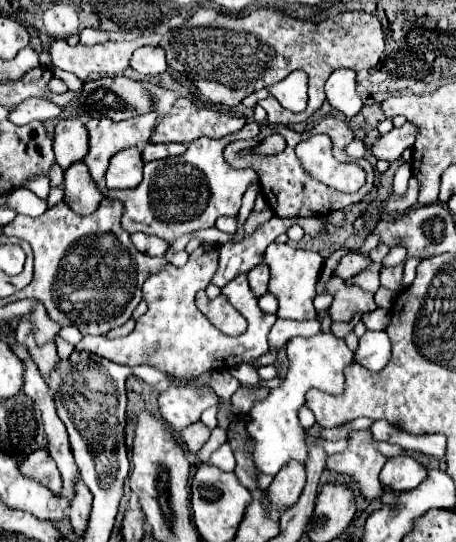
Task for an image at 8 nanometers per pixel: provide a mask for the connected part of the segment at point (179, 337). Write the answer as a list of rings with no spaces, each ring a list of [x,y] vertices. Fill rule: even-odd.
[[[202,243],[188,259],[184,267],[168,265],[160,273],[150,275],[142,287],[144,301],[148,303],[148,311],[136,321],[136,329],[122,339],[106,339],[106,337],[82,337],[80,343],[74,345],[78,351],[90,351],[98,357],[104,357],[122,365],[152,365],[160,371],[166,371],[174,377],[198,377],[204,371],[228,371],[238,363],[254,363],[268,351],[268,333],[276,323],[276,315],[266,315],[258,307],[258,299],[248,287],[246,275],[232,279],[222,287],[222,293],[228,297],[234,309],[238,309],[248,319],[248,329],[240,337],[228,337],[220,333],[202,313],[198,311],[194,297],[196,291],[206,289],[210,285],[212,275],[218,267],[218,247],[210,243]]]

